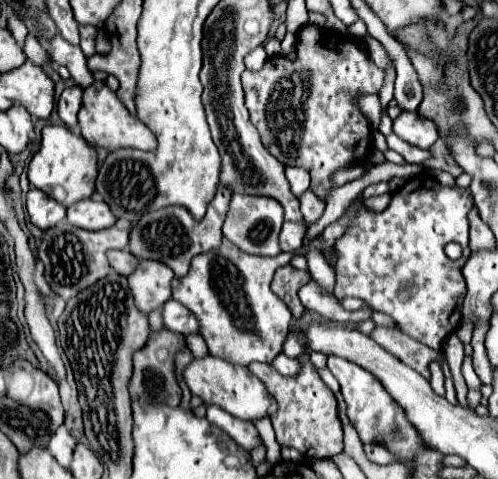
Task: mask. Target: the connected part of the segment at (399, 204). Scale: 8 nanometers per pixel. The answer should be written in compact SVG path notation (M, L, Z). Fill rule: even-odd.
M417 175L409 179L409 183L405 183L399 191L393 193L389 207L381 213L373 213L363 203L359 203L359 209L349 219L345 233L335 241L339 253L339 259L335 263L335 271L337 271L335 297L363 299L365 305L369 305L373 311L383 311L391 315L403 333L439 351L445 337L449 337L459 327L459 319L461 319L461 305L467 291L465 279L461 275L461 267L465 265L471 253L469 221L467 221L467 213L471 207L473 207L473 199L467 191L461 191L459 187L445 187L429 175ZM449 241L457 241L463 247L463 257L459 257L457 261L449 259L443 251Z

